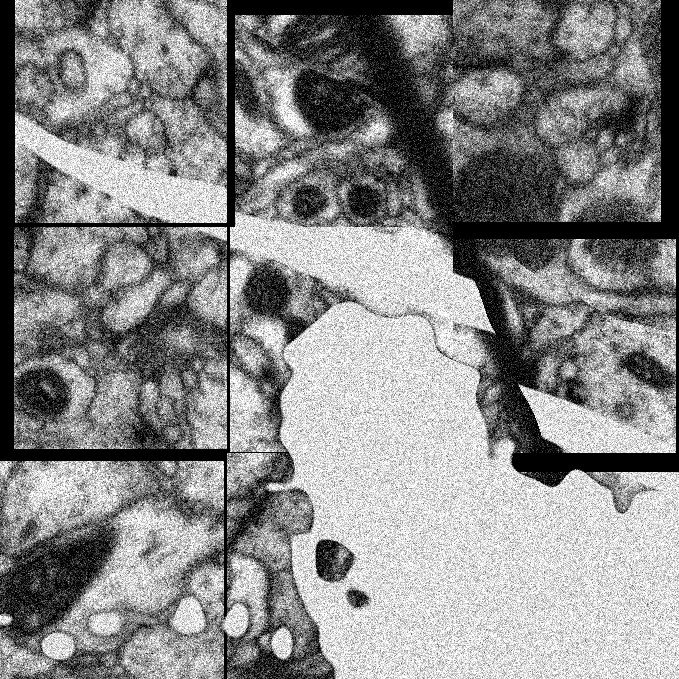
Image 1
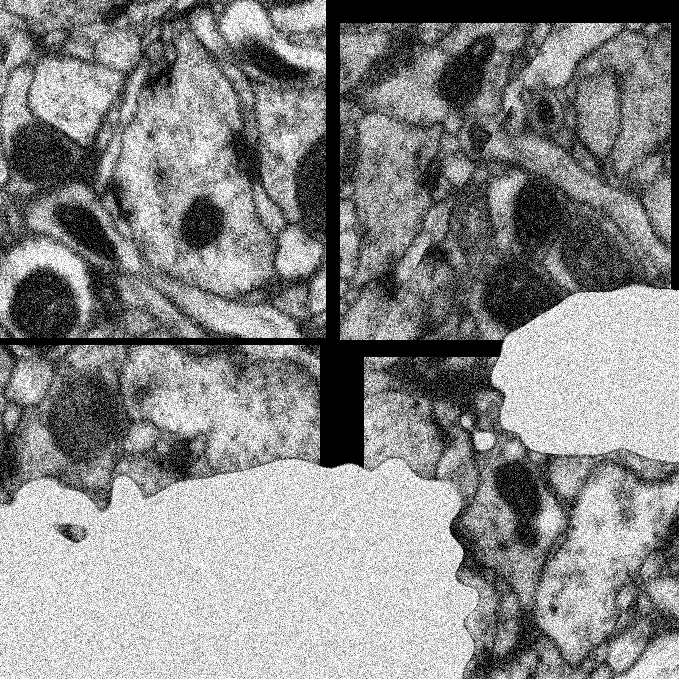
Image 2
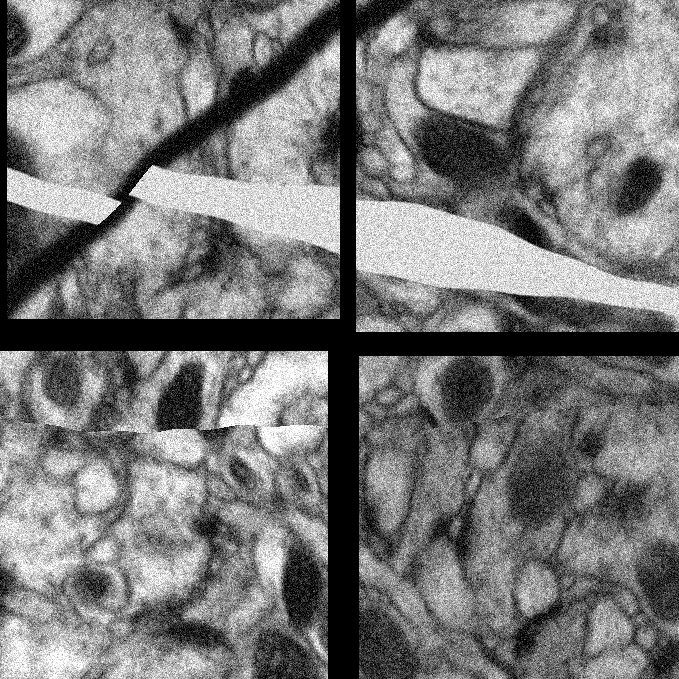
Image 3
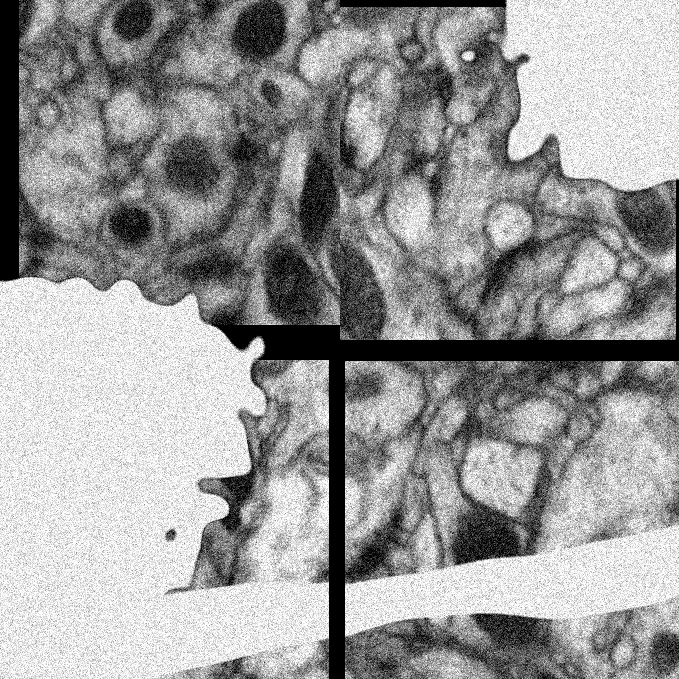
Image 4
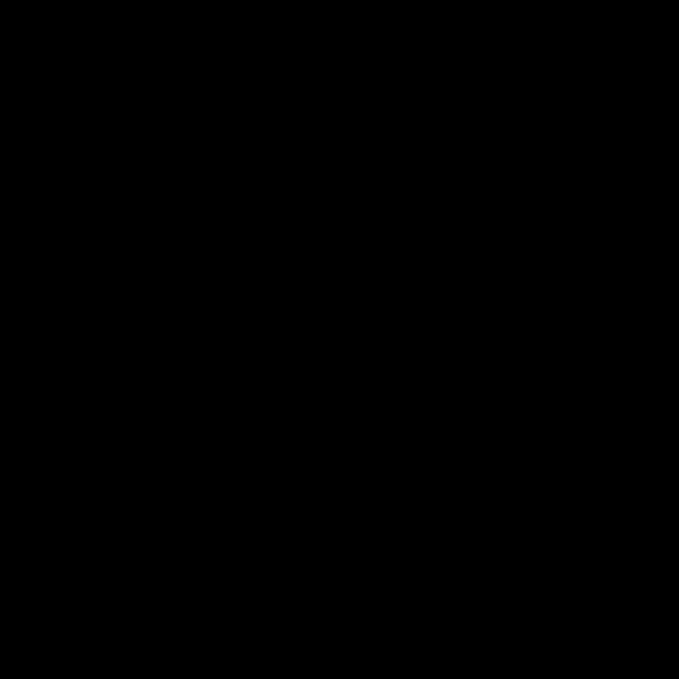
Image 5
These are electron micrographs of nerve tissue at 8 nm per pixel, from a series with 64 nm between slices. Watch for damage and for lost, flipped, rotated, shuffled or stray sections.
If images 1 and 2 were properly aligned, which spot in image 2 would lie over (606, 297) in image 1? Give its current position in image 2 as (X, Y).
(154, 326)

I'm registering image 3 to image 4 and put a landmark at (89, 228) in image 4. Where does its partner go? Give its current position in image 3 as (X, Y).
(52, 581)

